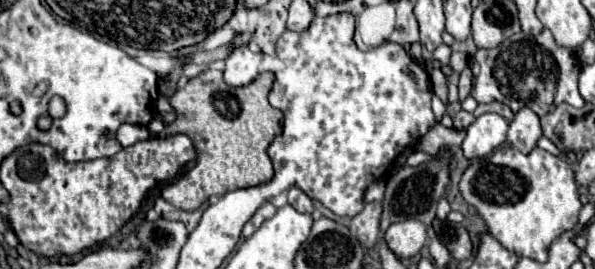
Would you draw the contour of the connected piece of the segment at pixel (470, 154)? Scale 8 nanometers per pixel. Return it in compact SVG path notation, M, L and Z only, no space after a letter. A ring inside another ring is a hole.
M494 112L482 114L466 130L466 138L462 142L464 156L468 160L472 160L472 158L482 158L482 156L494 152L498 146L502 146L506 142L506 130L508 130L506 118L502 118L500 114L494 114Z

